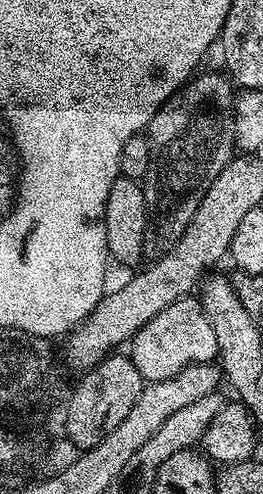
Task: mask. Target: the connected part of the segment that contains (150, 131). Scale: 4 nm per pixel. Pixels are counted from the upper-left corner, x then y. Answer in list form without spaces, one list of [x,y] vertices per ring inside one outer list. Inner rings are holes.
[[[222,71],[202,72],[168,98],[145,129],[151,144],[149,170],[141,181],[147,203],[146,247],[150,251],[152,248],[155,254],[172,248],[181,234],[185,234],[185,226],[189,226],[193,214],[197,214],[197,206],[201,206],[201,198],[205,198],[205,190],[209,190],[213,178],[217,178],[217,174],[221,174],[224,166],[232,160],[237,148],[236,89]]]

